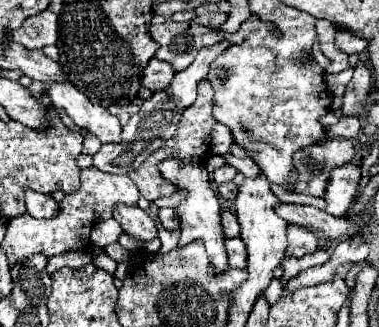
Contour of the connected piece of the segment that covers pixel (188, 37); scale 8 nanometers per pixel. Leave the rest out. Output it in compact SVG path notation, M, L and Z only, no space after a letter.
M251 16L247 22L241 24L239 32L221 34L221 30L209 30L195 22L177 24L173 20L167 20L159 26L149 26L149 32L153 40L159 44L159 50L155 54L157 60L171 64L175 70L183 70L193 62L199 48L213 46L221 40L229 40L231 44L241 44L249 32L257 30L257 26L261 26L261 22L255 16Z

